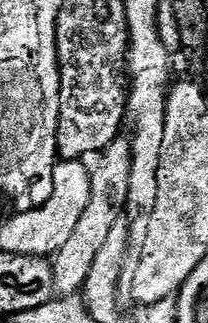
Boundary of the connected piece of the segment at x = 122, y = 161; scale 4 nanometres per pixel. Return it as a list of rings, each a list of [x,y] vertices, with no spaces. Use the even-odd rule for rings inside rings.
[[[118,136],[94,157],[89,171],[88,204],[75,229],[52,259],[53,288],[60,297],[76,295],[86,282],[91,266],[106,241],[111,227],[124,215],[127,207],[128,182],[132,170],[131,141]]]

